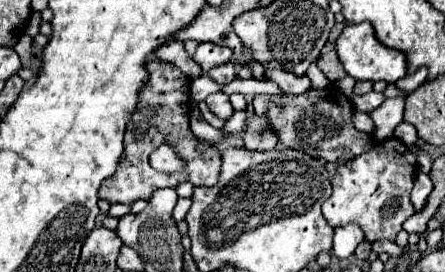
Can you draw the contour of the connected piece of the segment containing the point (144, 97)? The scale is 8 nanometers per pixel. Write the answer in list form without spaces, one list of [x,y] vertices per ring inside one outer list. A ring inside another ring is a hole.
[[[150,59],[146,63],[146,69],[150,71],[150,79],[148,79],[146,87],[140,91],[138,107],[128,123],[128,129],[124,135],[124,155],[120,159],[120,167],[100,187],[100,199],[108,201],[110,205],[114,205],[114,203],[130,205],[136,199],[150,199],[154,191],[164,189],[164,187],[176,187],[182,181],[212,187],[220,175],[220,167],[222,167],[220,151],[216,147],[198,151],[196,149],[198,139],[190,131],[190,105],[188,105],[190,83],[192,83],[190,77],[186,77],[176,65],[160,61],[160,59]],[[164,141],[174,145],[178,149],[178,153],[186,159],[186,169],[182,173],[164,175],[150,167],[150,163],[148,163],[150,153],[154,149],[158,149]]]

